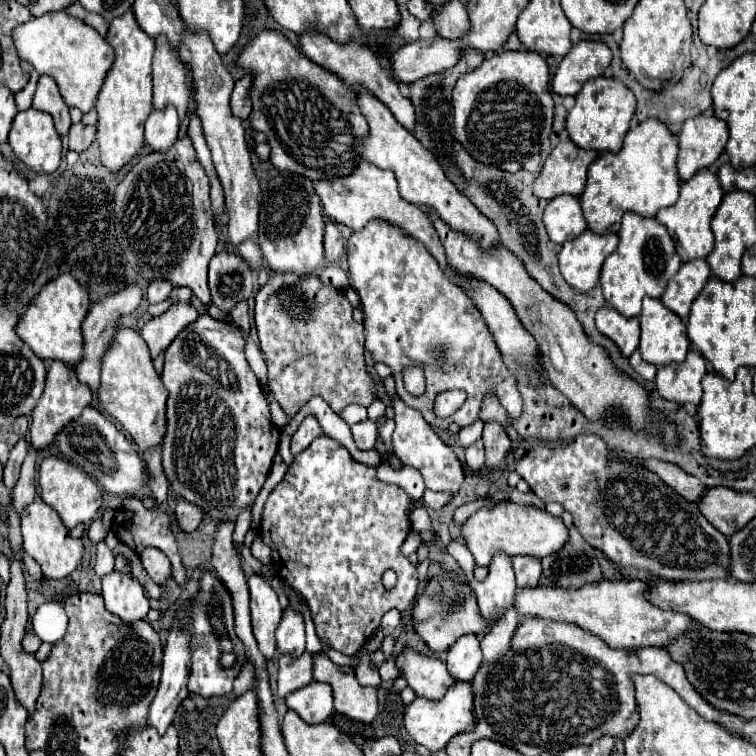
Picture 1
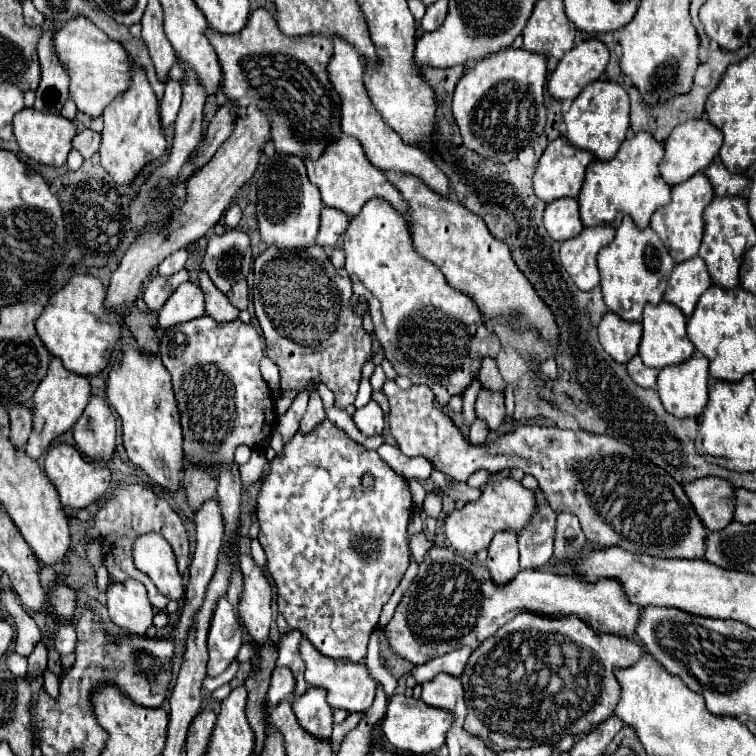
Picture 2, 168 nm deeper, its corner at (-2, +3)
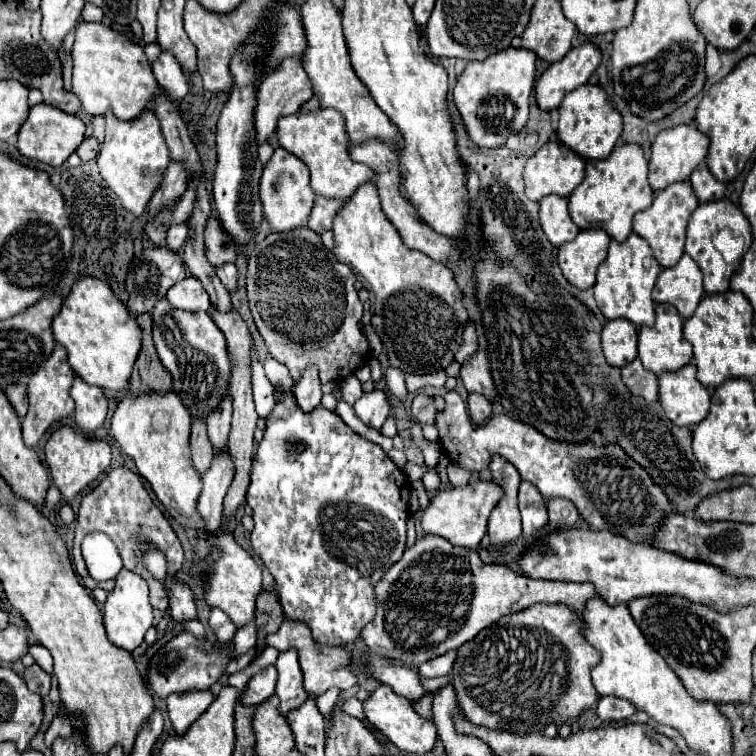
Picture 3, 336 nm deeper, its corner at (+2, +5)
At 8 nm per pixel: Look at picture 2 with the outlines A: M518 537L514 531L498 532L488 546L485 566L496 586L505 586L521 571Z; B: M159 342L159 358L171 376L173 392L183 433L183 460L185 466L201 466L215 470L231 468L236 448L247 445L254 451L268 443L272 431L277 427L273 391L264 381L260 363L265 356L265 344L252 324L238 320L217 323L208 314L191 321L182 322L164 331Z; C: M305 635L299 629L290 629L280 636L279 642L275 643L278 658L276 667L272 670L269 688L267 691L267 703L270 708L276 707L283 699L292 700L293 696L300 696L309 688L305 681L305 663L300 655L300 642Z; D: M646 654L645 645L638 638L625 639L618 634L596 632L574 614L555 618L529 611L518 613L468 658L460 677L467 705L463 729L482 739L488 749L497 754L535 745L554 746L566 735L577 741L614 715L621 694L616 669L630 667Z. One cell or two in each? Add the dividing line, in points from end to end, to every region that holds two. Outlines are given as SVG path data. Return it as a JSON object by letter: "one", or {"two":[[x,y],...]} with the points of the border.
{"A":"one","B":"one","C":{"two":[[276,666],[284,665],[291,670],[295,679],[295,695]]},"D":"one"}

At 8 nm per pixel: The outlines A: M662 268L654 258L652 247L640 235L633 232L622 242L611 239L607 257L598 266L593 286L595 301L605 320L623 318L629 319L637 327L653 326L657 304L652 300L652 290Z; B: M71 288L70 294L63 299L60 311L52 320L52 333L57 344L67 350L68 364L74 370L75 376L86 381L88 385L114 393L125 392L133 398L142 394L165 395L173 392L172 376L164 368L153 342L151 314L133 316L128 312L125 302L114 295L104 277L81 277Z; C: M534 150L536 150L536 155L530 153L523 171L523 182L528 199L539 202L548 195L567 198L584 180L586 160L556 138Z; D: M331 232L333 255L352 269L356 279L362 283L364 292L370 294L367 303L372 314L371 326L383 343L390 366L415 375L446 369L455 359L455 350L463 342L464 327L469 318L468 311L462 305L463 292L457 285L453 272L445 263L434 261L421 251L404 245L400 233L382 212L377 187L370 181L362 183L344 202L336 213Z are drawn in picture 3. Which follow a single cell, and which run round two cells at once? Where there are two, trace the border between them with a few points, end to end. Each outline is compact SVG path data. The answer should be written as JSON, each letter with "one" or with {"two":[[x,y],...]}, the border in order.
{"A":"one","B":{"two":[[135,316],[134,318],[141,329],[141,347],[131,370],[125,392]]},"C":"one","D":"one"}

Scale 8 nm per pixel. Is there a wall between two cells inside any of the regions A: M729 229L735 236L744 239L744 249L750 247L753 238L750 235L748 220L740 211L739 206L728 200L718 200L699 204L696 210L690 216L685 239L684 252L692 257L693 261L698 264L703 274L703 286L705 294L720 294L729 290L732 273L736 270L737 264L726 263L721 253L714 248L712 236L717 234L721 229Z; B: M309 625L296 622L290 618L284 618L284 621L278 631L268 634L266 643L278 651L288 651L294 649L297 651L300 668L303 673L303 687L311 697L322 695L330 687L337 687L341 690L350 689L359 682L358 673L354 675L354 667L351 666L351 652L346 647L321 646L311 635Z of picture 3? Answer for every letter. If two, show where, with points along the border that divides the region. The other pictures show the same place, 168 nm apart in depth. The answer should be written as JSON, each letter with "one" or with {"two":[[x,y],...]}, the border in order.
{"A":"one","B":"one"}

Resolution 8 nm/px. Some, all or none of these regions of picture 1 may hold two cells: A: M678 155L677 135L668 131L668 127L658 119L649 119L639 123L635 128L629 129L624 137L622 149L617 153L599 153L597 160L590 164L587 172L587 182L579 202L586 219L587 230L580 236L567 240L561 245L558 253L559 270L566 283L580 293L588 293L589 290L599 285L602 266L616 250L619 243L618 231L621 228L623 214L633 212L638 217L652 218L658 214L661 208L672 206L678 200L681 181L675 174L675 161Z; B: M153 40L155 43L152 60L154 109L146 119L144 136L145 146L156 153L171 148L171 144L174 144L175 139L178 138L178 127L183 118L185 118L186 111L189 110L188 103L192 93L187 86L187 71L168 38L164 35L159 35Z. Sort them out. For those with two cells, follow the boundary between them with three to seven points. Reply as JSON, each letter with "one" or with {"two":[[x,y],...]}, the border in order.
{"A":{"two":[[587,229],[600,234],[606,232],[617,233]]},"B":{"two":[[154,109],[171,104],[180,121]]}}

